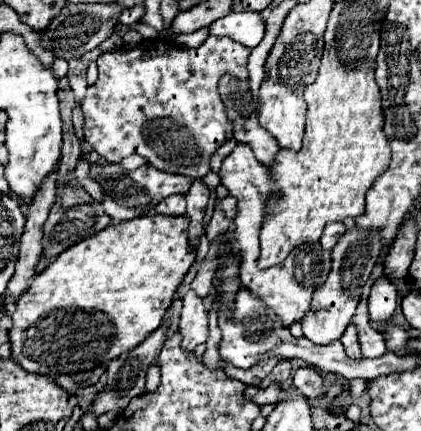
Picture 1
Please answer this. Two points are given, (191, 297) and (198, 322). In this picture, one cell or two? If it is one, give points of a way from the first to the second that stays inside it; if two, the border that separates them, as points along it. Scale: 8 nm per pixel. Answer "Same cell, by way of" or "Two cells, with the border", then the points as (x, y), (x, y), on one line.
Same cell, by way of (194, 317)

